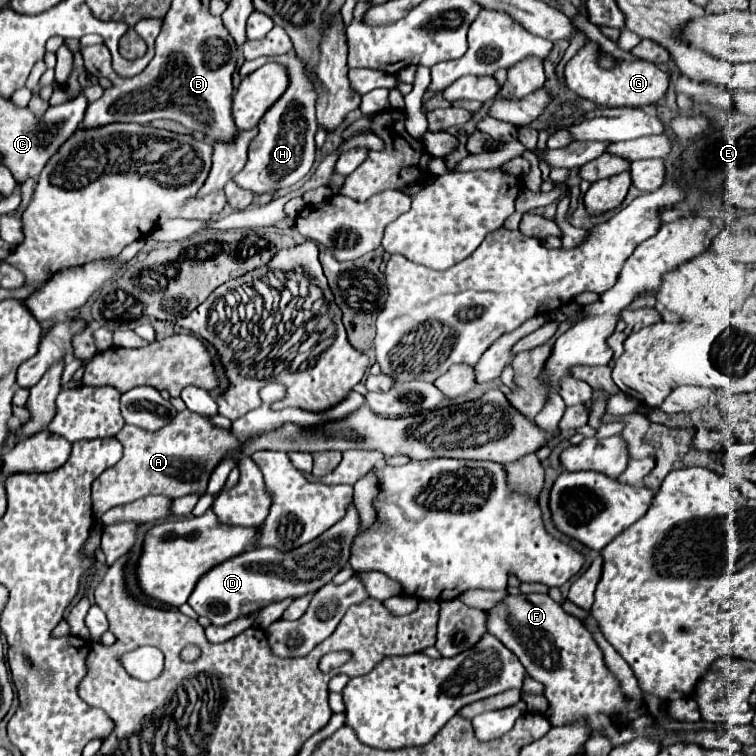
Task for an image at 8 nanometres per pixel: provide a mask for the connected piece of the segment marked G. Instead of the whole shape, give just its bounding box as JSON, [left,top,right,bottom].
[565,41,667,107]

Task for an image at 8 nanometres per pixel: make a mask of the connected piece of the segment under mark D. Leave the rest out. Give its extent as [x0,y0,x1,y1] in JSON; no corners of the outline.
[187,503,359,625]

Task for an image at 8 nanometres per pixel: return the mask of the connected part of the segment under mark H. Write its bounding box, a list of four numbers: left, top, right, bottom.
[233,51,317,195]

